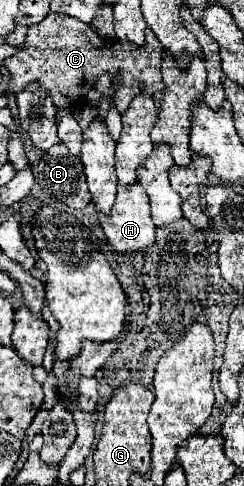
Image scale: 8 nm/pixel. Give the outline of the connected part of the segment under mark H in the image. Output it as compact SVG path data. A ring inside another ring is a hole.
M135 183L131 189L119 189L117 191L117 201L111 209L109 217L101 215L101 227L107 235L107 241L113 251L121 255L131 255L137 251L145 251L155 243L155 225L149 215L149 199L139 183Z

